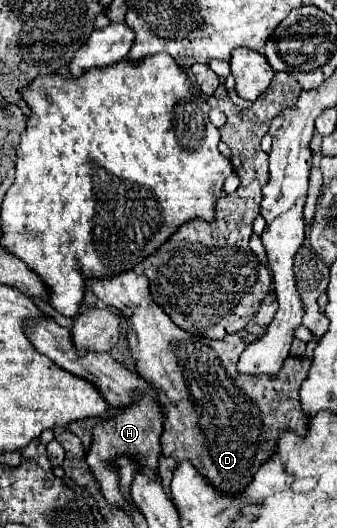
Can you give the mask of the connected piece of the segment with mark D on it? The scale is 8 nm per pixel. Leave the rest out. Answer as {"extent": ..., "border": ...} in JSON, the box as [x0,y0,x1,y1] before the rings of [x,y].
{"extent":[86,270,312,496],"border":[[[132,270],[112,278],[100,278],[98,282],[90,280],[86,284],[88,290],[92,290],[106,306],[116,308],[126,320],[126,340],[136,374],[158,394],[164,412],[158,476],[166,492],[176,464],[190,460],[220,492],[234,496],[272,456],[282,432],[294,430],[300,436],[306,434],[298,392],[312,366],[310,358],[288,356],[274,376],[240,374],[236,362],[244,348],[258,336],[242,330],[216,342],[174,326],[152,300],[148,278],[138,276]]]}

